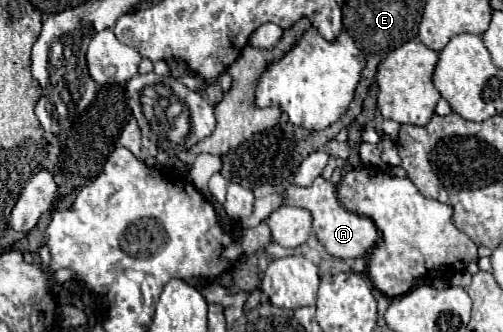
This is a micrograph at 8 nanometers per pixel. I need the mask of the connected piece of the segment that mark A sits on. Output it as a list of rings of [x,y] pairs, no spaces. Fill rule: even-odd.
[[[318,177],[314,185],[308,189],[298,189],[298,187],[288,185],[288,199],[284,201],[284,205],[296,205],[312,213],[312,219],[314,219],[312,229],[318,241],[324,245],[324,249],[334,257],[340,257],[340,259],[366,257],[372,251],[372,247],[380,241],[380,233],[376,225],[368,217],[346,211],[336,199],[336,187],[322,177]]]

